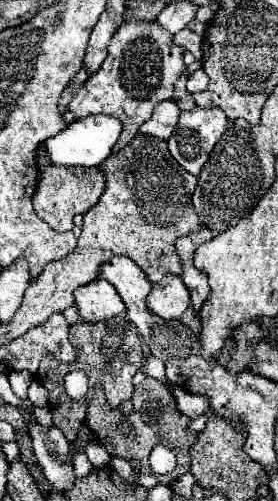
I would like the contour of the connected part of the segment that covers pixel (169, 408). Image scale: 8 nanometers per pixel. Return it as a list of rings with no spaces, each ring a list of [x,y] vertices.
[[[145,377],[145,379],[143,379],[143,383],[141,383],[139,387],[135,387],[131,403],[133,403],[133,413],[129,413],[129,415],[121,415],[119,407],[111,407],[111,405],[107,403],[107,399],[105,399],[105,395],[103,395],[103,391],[101,391],[101,389],[97,389],[95,393],[91,393],[89,407],[87,407],[87,425],[91,427],[91,431],[95,431],[95,435],[97,435],[97,439],[99,439],[99,443],[101,443],[101,445],[103,445],[103,447],[105,447],[105,449],[113,455],[113,457],[139,459],[139,461],[141,461],[141,471],[149,471],[151,475],[153,475],[153,471],[151,471],[149,461],[147,461],[147,457],[149,457],[151,449],[153,449],[155,445],[167,445],[167,447],[175,453],[175,457],[177,457],[177,467],[175,467],[175,471],[173,471],[173,473],[169,473],[169,475],[155,475],[155,477],[157,477],[157,481],[159,481],[161,485],[167,485],[169,481],[175,481],[179,475],[187,473],[187,471],[189,471],[189,447],[191,447],[191,443],[195,441],[195,437],[197,437],[197,435],[191,435],[191,433],[187,431],[187,427],[189,427],[191,419],[189,419],[189,417],[185,417],[183,413],[177,413],[177,407],[175,407],[175,401],[173,401],[173,397],[171,397],[169,389],[167,389],[161,381],[151,379],[151,377]]]

